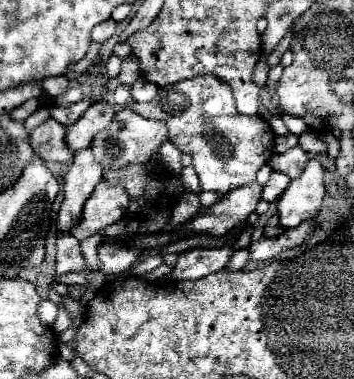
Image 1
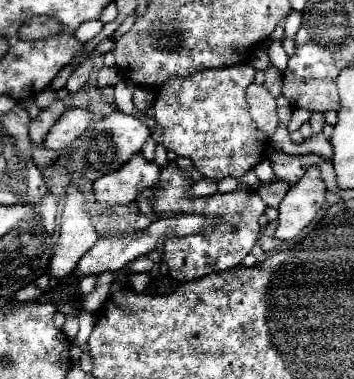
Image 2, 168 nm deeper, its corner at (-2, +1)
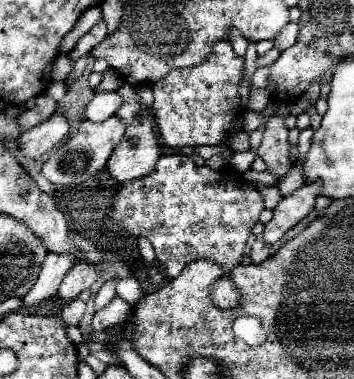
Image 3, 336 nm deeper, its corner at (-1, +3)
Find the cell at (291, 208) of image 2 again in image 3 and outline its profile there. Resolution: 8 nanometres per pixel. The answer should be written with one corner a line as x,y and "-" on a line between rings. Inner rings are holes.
320,182
304,184
294,194
282,198
274,208
274,218
264,226
264,242
274,244
278,242
292,226
296,226
308,212
314,208
314,200
320,194

